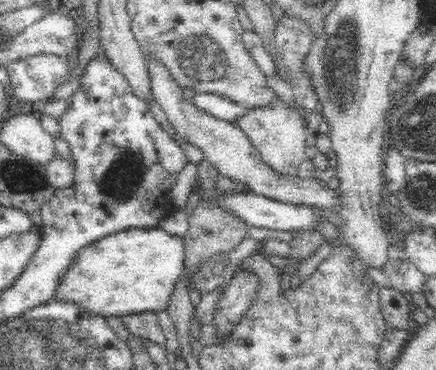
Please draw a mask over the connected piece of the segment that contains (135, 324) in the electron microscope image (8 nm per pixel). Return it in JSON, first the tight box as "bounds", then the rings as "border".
{"bounds":[120,311,166,347],"border":[[[145,311],[127,316],[120,316],[120,322],[127,329],[129,336],[142,336],[148,341],[166,347],[166,336],[160,326],[159,312]]]}

